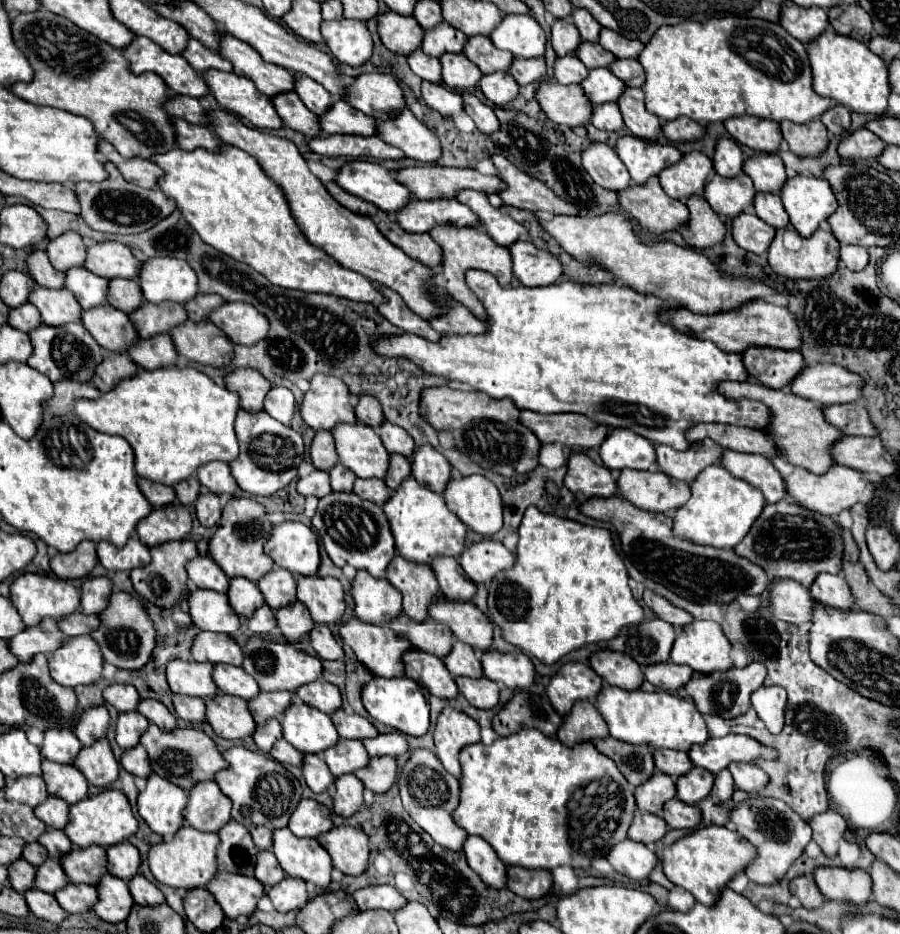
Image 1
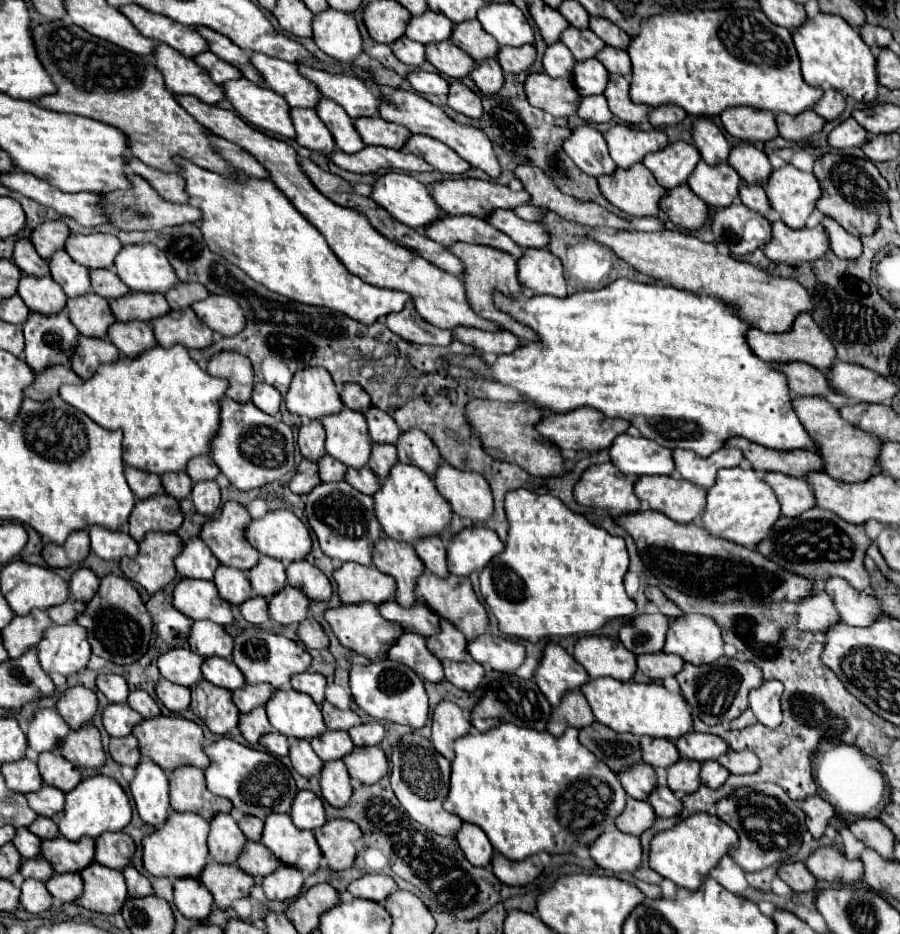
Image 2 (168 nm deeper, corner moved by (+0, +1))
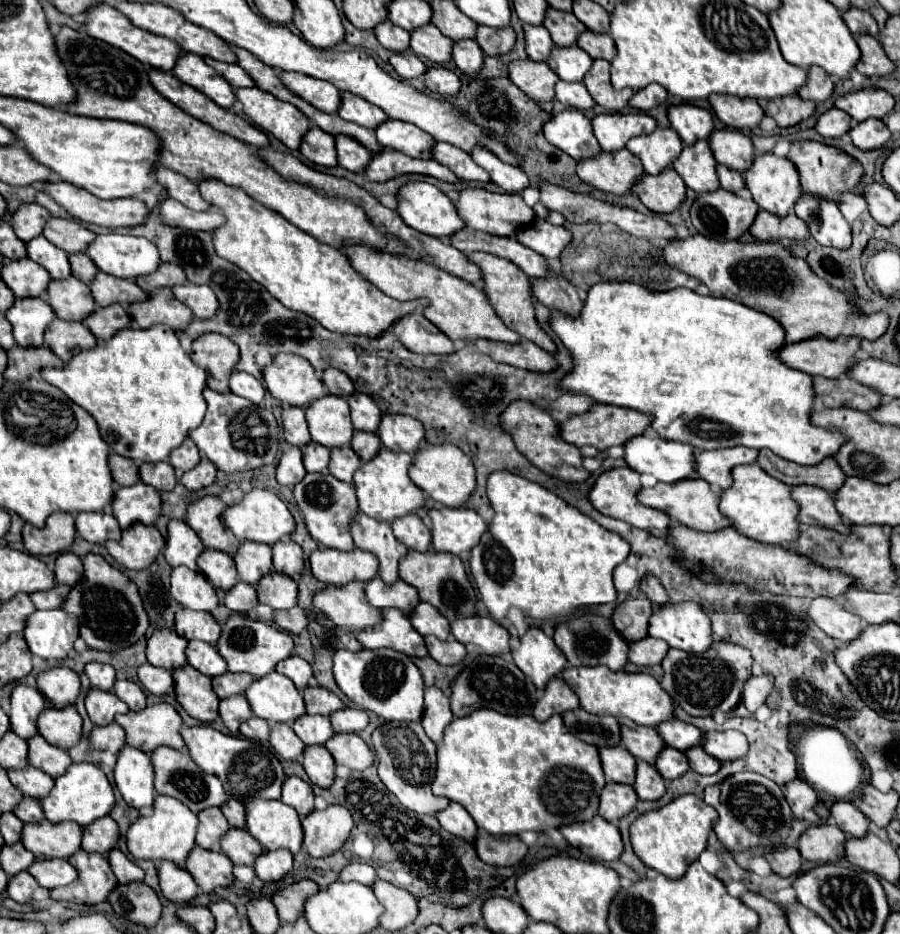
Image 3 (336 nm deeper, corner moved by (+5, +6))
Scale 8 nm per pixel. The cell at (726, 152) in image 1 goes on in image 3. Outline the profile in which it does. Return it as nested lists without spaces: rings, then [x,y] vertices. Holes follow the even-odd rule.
[[[691,103],[671,105],[667,109],[667,117],[669,117],[671,127],[679,133],[685,145],[695,143],[697,139],[707,139],[707,135],[713,131],[711,113]]]

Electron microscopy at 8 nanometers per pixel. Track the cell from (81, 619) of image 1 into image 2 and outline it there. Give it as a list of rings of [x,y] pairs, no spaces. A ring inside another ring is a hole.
[[[66,602],[60,604],[58,608],[48,608],[46,612],[56,624],[72,624],[84,610],[86,610],[84,602]]]

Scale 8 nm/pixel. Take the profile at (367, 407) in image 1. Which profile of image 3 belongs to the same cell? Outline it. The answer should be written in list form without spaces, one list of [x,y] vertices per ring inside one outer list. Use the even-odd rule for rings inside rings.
[[[327,367],[321,373],[321,381],[323,381],[323,385],[327,387],[327,391],[331,395],[337,395],[337,397],[343,397],[343,399],[345,399],[345,395],[349,395],[349,393],[355,391],[351,379],[343,371],[339,371],[335,367]]]

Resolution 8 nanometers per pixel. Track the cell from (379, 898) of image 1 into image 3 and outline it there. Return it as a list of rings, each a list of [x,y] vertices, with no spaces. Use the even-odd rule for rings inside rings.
[[[347,863],[341,869],[341,881],[357,881],[363,885],[373,885],[373,881],[377,879],[377,873],[371,865],[367,863]]]

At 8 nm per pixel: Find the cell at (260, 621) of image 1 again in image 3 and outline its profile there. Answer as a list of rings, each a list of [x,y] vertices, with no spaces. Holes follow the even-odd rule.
[[[243,581],[235,583],[225,593],[225,605],[237,613],[247,613],[249,609],[253,609],[257,605],[257,593],[253,591],[253,585],[243,583]]]

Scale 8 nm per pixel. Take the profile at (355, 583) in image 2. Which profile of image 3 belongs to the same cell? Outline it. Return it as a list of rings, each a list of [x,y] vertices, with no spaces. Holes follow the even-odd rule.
[[[317,549],[309,557],[311,573],[315,579],[329,585],[343,585],[349,581],[363,581],[377,577],[377,557],[369,551],[337,551],[337,549]]]

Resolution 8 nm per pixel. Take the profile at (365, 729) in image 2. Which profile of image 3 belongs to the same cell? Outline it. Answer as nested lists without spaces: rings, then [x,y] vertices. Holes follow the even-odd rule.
[[[351,707],[333,711],[329,719],[331,719],[331,727],[335,733],[355,733],[355,731],[365,729],[369,723],[369,717],[365,711],[351,709]]]

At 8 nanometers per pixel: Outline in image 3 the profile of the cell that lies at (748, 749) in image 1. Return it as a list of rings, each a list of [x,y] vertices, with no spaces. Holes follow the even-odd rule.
[[[677,717],[659,723],[659,725],[657,725],[657,733],[659,733],[661,739],[665,741],[665,745],[675,747],[675,749],[679,749],[679,751],[685,751],[685,749],[695,747],[695,745],[699,747],[699,745],[701,745],[701,739],[703,739],[701,729],[697,729],[695,725],[683,723],[683,721],[679,721]]]

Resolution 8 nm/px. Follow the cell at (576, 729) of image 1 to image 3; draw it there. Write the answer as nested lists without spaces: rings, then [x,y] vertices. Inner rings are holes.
[[[557,675],[555,679],[551,677],[543,697],[535,703],[533,707],[533,717],[537,721],[547,721],[553,713],[565,713],[565,711],[573,711],[579,707],[579,699],[577,695],[569,689],[569,685]]]

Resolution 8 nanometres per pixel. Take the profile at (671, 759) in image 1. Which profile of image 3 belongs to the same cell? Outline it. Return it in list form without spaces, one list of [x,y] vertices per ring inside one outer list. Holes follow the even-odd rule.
[[[619,719],[621,725],[621,743],[623,747],[637,759],[647,763],[655,763],[659,751],[665,747],[663,739],[657,735],[653,727],[637,727],[629,723],[629,719]]]

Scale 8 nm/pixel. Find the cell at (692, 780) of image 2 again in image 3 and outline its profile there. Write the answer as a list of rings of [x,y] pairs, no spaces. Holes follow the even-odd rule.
[[[663,747],[661,753],[657,755],[655,767],[661,773],[661,777],[669,781],[669,779],[681,777],[689,769],[689,763],[685,759],[685,753],[681,753],[681,751],[673,749],[673,747]]]

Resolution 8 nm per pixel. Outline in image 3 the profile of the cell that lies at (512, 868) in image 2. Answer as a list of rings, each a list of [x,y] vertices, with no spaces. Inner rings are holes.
[[[487,831],[477,833],[473,847],[481,861],[493,863],[499,867],[511,867],[517,861],[521,861],[527,853],[527,845],[517,835],[495,837],[495,835],[489,835]]]

